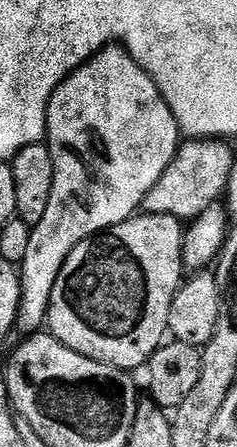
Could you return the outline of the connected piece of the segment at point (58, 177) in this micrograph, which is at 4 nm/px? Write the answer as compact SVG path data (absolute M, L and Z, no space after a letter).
M119 44L105 46L103 50L98 51L90 61L83 62L82 65L52 93L52 99L48 101L48 132L46 135L46 145L50 156L54 160L54 188L50 188L50 204L46 204L46 212L42 215L42 220L37 226L32 227L30 249L26 252L26 260L22 260L18 263L18 273L20 276L20 314L16 317L16 330L19 331L19 333L22 332L21 335L31 336L37 333L37 331L47 323L50 296L54 292L54 284L58 280L58 272L62 272L62 264L66 264L70 252L74 252L74 248L79 242L85 242L87 238L95 238L96 235L103 234L104 231L110 229L110 227L122 224L128 218L133 217L133 215L143 207L144 198L150 192L150 188L154 188L154 184L158 184L162 172L166 172L170 160L174 160L177 150L180 149L181 141L182 135L178 124L174 120L174 112L170 112L170 108L166 104L166 100L158 92L154 80L150 80L150 76L147 72L145 72L145 70L130 57L127 50Z

